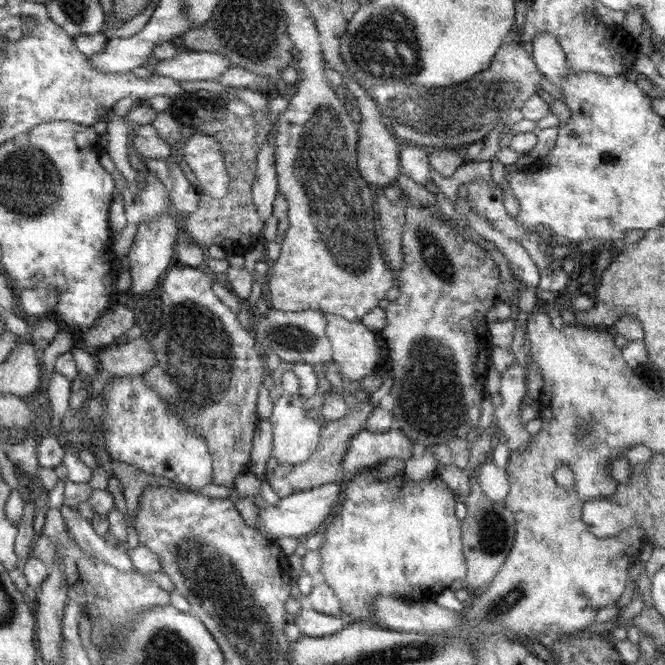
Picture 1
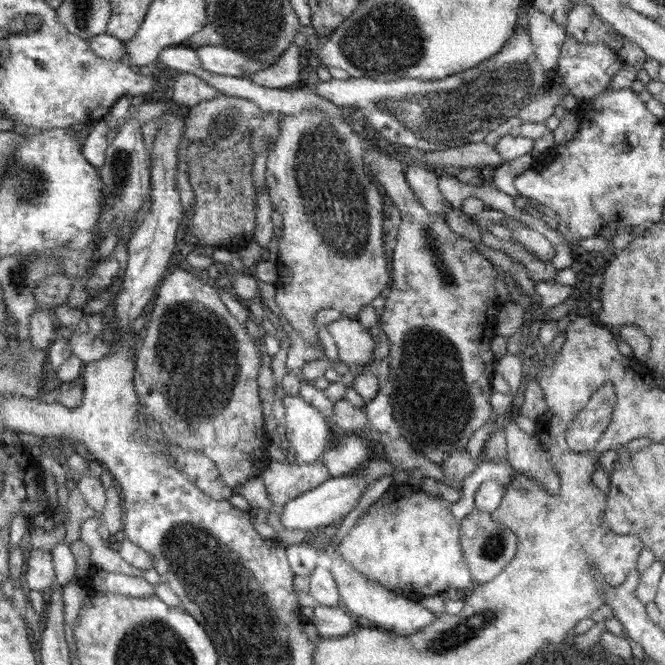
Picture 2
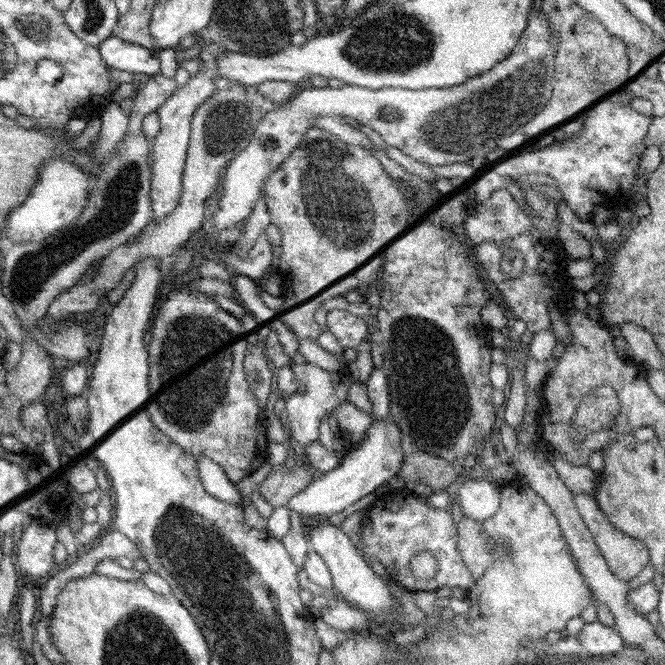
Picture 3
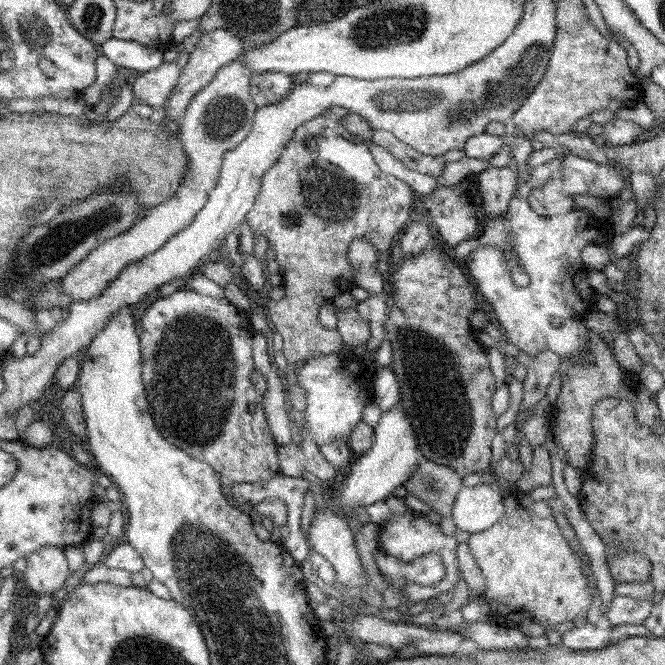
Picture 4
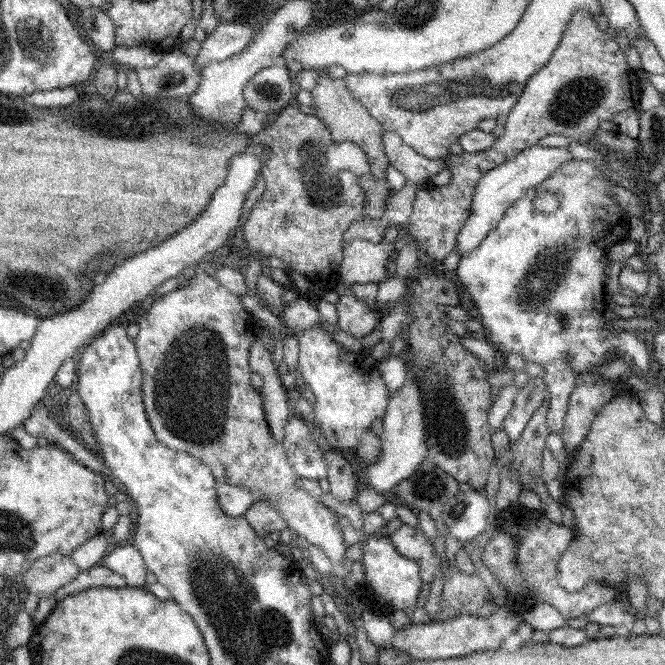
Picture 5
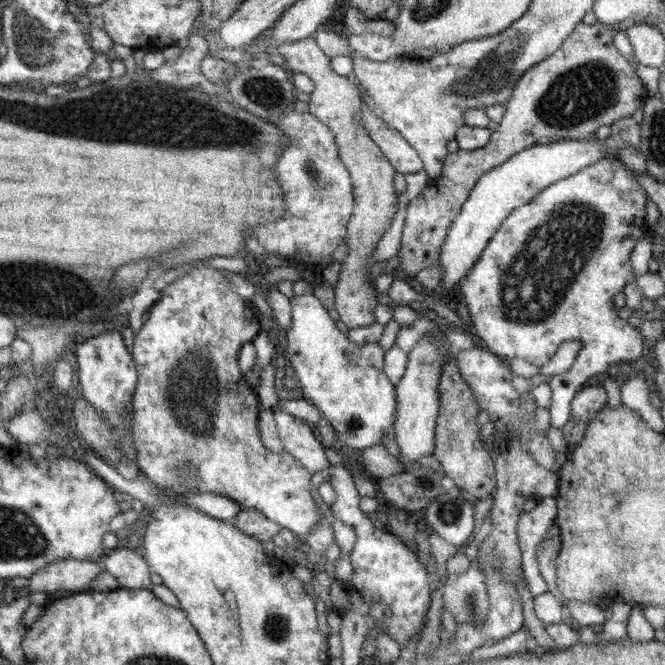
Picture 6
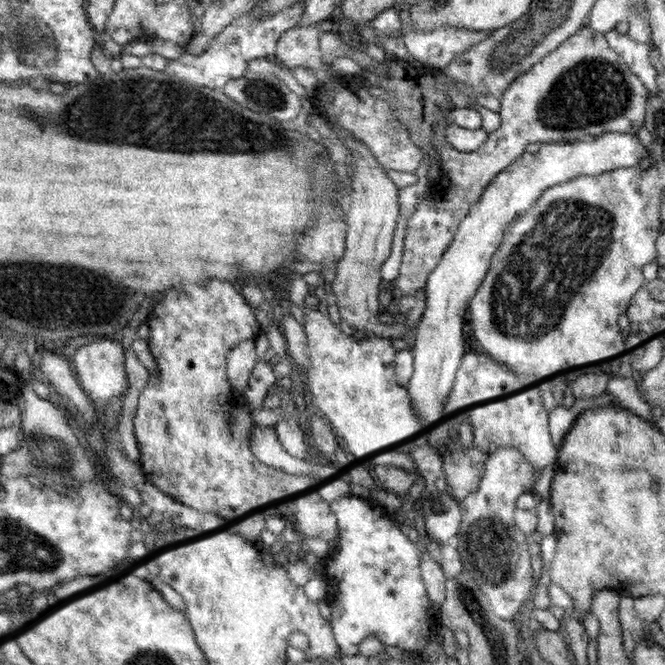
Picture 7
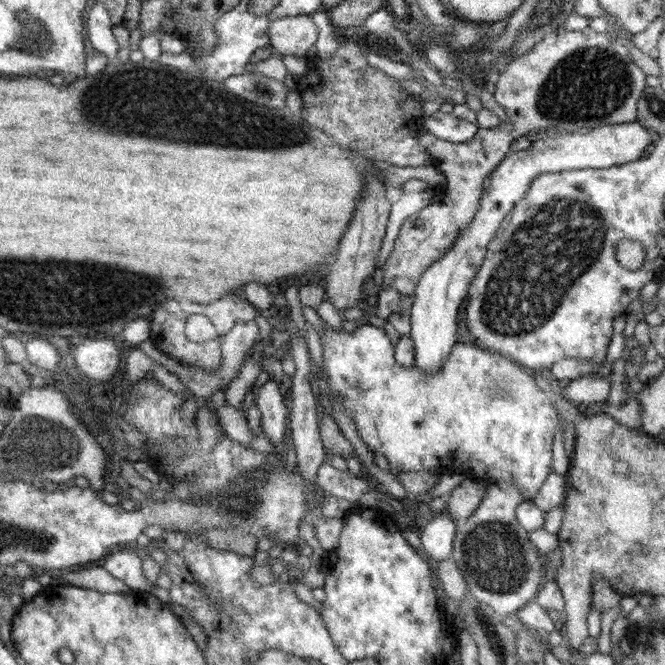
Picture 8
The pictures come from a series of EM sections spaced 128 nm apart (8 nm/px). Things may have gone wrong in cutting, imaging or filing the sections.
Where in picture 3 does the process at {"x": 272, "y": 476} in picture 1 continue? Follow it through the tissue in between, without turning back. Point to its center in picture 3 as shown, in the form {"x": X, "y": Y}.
{"x": 277, "y": 488}

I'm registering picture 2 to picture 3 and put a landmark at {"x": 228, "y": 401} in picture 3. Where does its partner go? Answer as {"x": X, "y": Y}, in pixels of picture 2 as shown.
{"x": 235, "y": 411}

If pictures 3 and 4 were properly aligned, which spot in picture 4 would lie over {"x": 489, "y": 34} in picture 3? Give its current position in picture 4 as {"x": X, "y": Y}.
{"x": 482, "y": 24}

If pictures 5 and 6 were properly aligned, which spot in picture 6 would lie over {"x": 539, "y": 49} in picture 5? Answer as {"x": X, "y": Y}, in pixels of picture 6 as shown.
{"x": 539, "y": 49}

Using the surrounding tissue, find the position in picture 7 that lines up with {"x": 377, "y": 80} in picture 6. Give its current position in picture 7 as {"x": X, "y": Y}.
{"x": 378, "y": 83}

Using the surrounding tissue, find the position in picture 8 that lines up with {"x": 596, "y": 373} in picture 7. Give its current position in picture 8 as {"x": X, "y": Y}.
{"x": 600, "y": 382}

